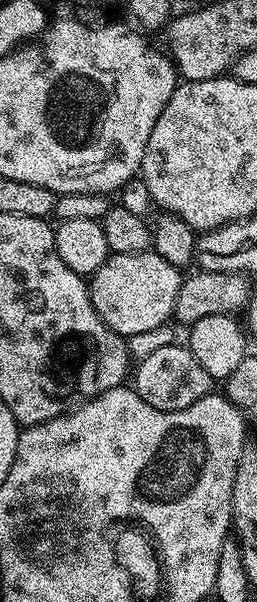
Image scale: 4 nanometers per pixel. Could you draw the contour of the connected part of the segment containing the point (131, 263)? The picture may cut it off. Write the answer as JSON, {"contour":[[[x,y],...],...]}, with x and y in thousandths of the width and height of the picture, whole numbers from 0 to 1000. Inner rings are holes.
{"contour":[[[591,415],[529,422],[440,420],[346,460],[342,477],[374,522],[451,556],[498,561],[560,548],[607,548],[673,527],[685,492],[700,488],[712,453],[669,435],[638,435]]]}

